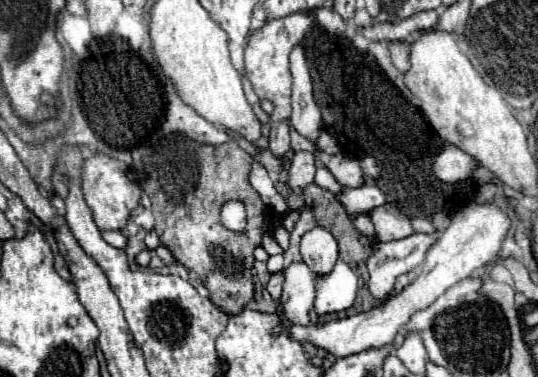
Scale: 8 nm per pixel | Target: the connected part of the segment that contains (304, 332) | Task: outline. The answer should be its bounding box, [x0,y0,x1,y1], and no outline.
[288,203,510,357]

